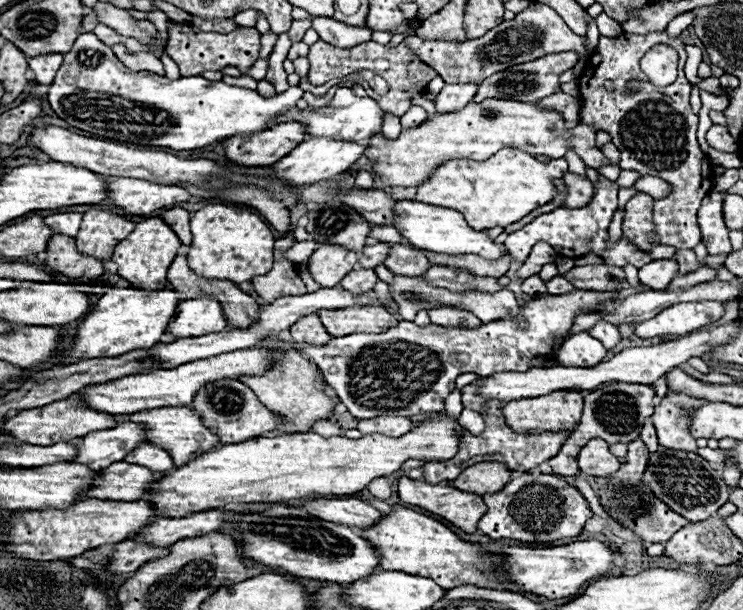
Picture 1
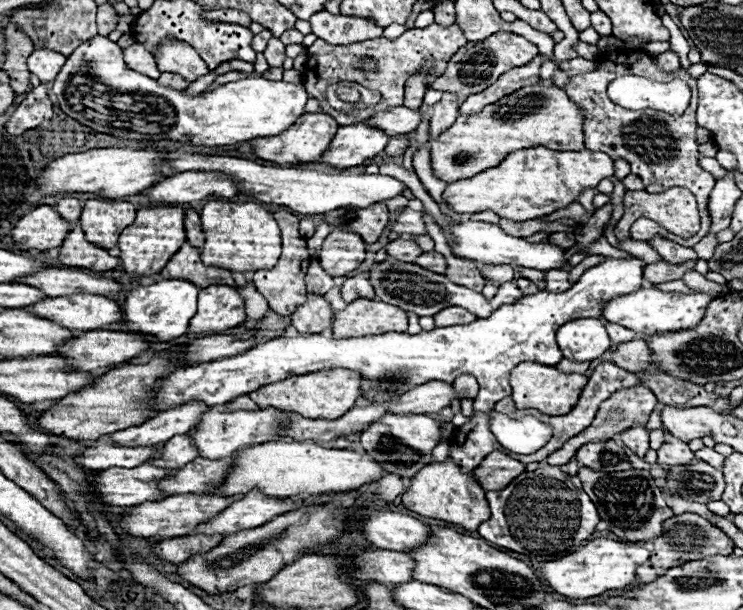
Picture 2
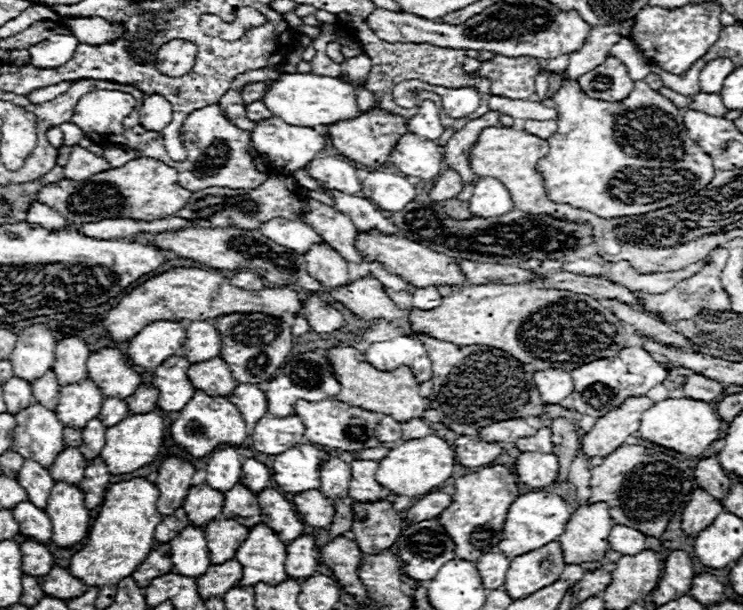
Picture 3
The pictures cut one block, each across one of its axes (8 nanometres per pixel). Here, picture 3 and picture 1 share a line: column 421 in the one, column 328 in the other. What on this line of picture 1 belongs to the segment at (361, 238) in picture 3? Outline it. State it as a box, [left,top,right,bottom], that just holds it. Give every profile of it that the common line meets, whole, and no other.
[308,244,356,288]

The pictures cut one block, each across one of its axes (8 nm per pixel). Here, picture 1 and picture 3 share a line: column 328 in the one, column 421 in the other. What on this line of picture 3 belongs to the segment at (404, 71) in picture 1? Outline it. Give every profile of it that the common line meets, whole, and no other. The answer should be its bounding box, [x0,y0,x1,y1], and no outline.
[336,14,490,119]

